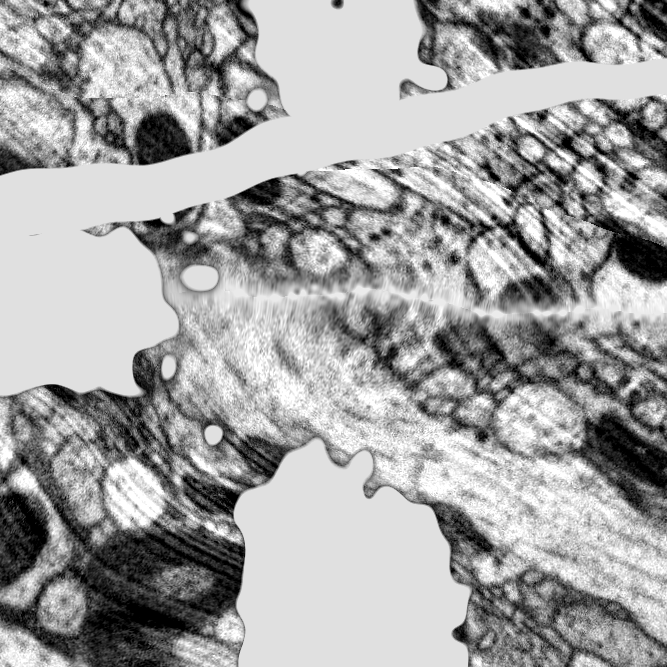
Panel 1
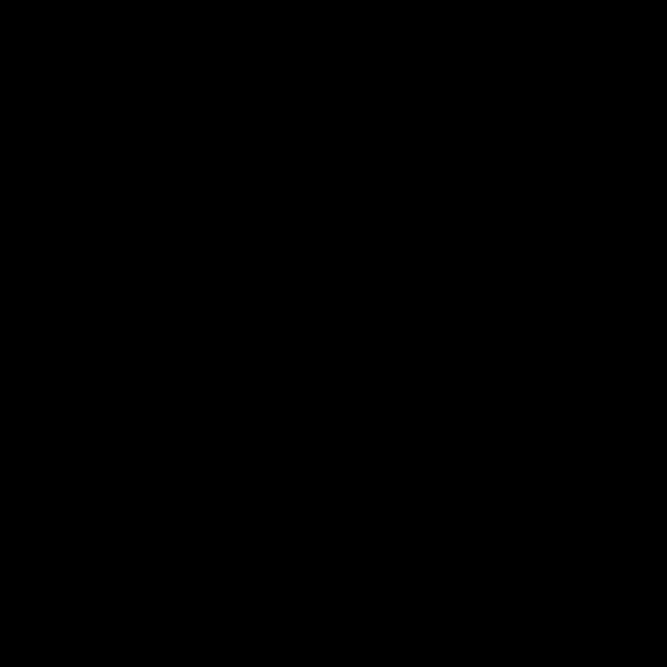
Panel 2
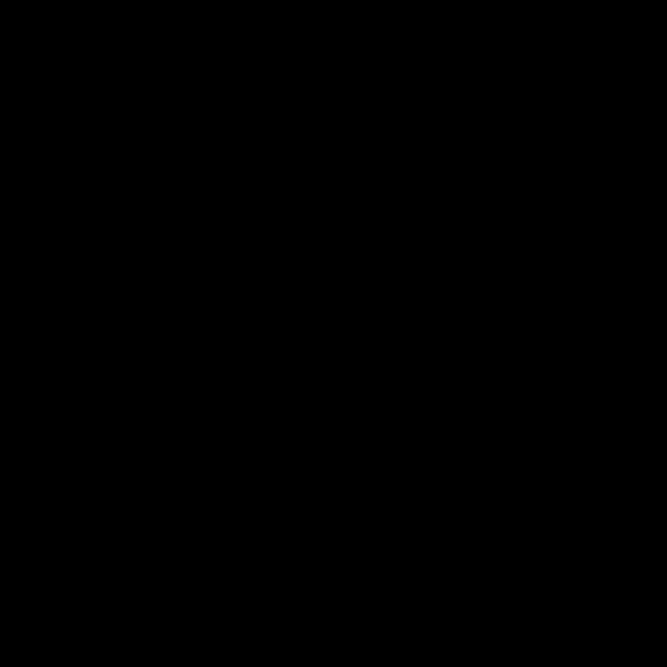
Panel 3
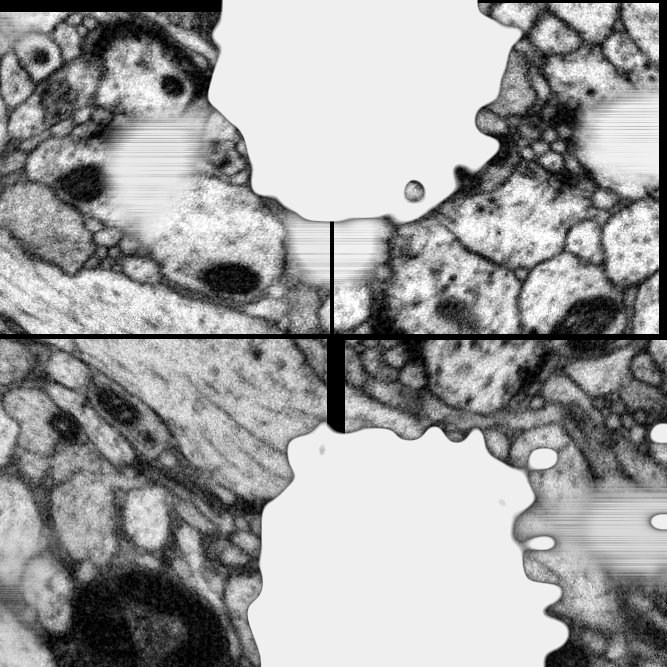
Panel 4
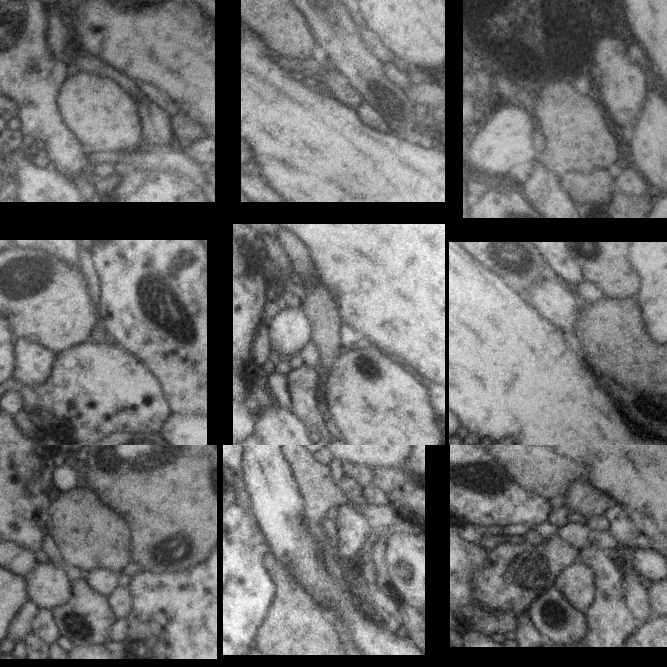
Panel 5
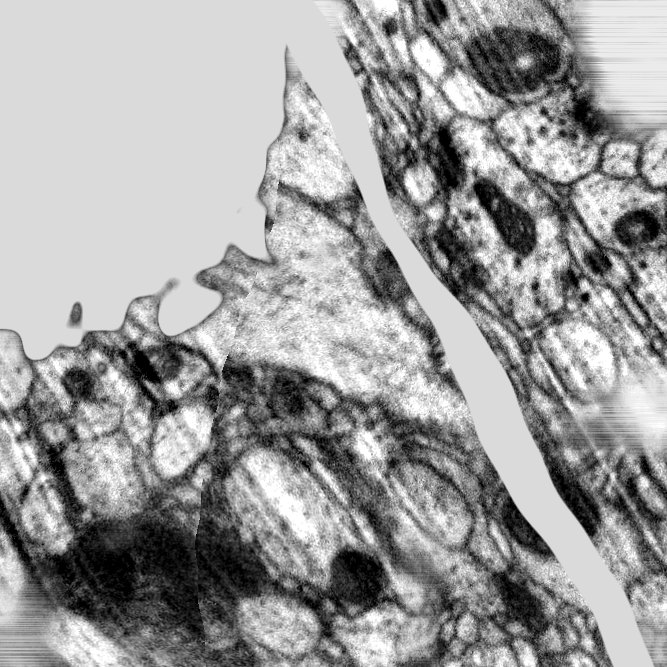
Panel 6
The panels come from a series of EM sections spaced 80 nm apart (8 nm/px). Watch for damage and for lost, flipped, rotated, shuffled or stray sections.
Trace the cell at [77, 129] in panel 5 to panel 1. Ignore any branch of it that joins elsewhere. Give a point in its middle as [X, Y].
[537, 421]

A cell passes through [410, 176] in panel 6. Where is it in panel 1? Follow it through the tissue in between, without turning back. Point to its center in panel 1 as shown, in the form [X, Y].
[317, 249]

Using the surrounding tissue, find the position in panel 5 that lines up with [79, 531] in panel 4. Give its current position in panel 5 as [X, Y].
[586, 122]

